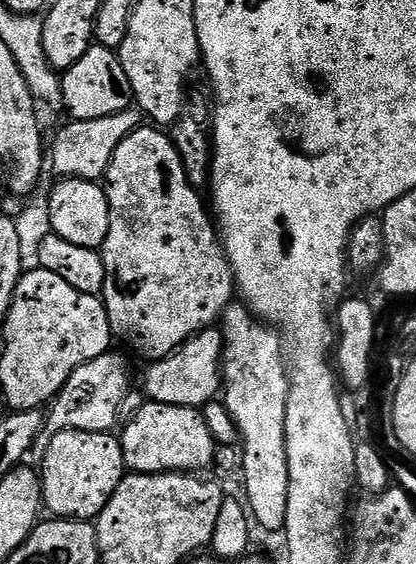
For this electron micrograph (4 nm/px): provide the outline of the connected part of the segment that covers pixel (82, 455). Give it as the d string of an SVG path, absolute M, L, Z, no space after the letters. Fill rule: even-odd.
M63 431L46 442L43 448L45 448L45 456L41 459L39 474L44 510L50 516L59 519L96 520L127 474L120 438L113 433Z

